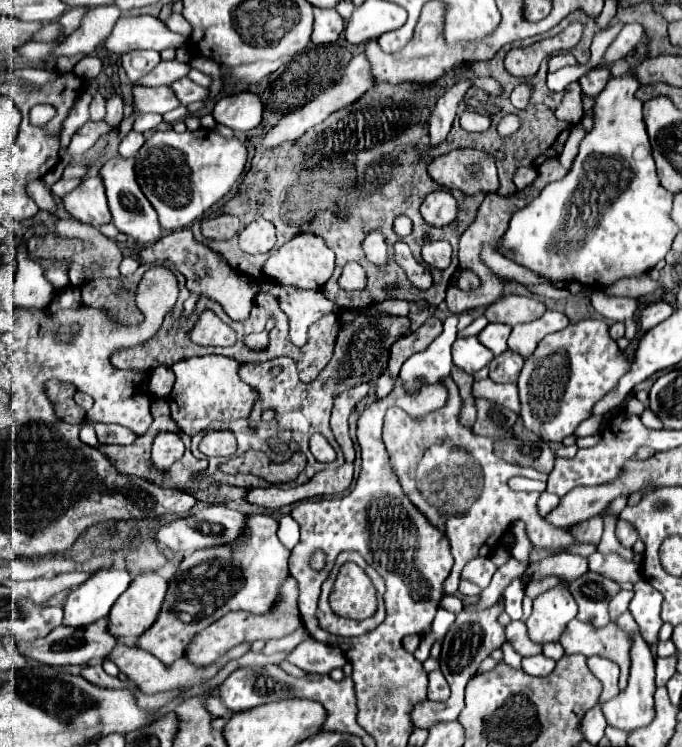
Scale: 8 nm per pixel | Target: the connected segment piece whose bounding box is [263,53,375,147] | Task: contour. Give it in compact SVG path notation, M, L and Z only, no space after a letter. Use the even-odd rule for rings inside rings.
M363 53L355 55L355 57L351 59L351 63L345 67L345 73L343 73L343 77L339 79L339 83L335 83L335 85L331 85L329 89L325 89L319 97L315 97L313 101L309 101L309 103L303 105L301 109L283 115L281 121L267 133L263 145L265 145L265 147L277 147L277 145L283 143L283 141L295 141L295 139L299 139L307 129L311 129L311 127L323 123L333 111L339 111L339 109L351 105L353 101L357 101L365 91L369 91L369 89L375 85L375 81L373 81L369 69L371 69L371 67L369 67L367 57L365 57Z

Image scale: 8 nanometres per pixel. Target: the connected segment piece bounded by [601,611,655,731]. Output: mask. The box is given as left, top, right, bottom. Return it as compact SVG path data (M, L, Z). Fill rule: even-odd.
M631 611L619 615L617 619L617 627L623 629L625 633L629 633L631 637L631 675L629 675L629 685L625 691L621 691L619 695L615 695L611 701L603 703L603 715L607 719L609 725L619 727L623 731L633 731L637 727L645 727L653 721L655 717L655 709L653 709L653 695L655 695L655 659L651 655L651 647L643 641L639 627L631 615Z

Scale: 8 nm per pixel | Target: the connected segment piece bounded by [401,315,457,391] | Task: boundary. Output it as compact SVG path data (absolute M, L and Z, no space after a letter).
M451 315L443 323L443 333L425 349L411 355L401 367L401 379L407 391L417 391L417 377L423 377L427 385L439 383L451 375L451 345L457 339L457 315Z

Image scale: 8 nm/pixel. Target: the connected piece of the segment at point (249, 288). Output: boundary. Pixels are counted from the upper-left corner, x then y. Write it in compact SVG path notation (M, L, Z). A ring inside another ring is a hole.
M179 229L179 231L173 231L165 237L161 237L159 241L143 249L139 253L139 259L149 265L152 263L169 263L185 275L187 289L191 291L191 295L185 301L185 317L181 321L185 321L187 313L194 310L199 295L207 295L207 297L215 299L233 321L243 321L249 317L249 311L253 307L253 297L255 297L253 285L249 281L241 279L241 275L235 269L231 269L217 253L213 253L209 247L197 243L191 235L191 229Z

